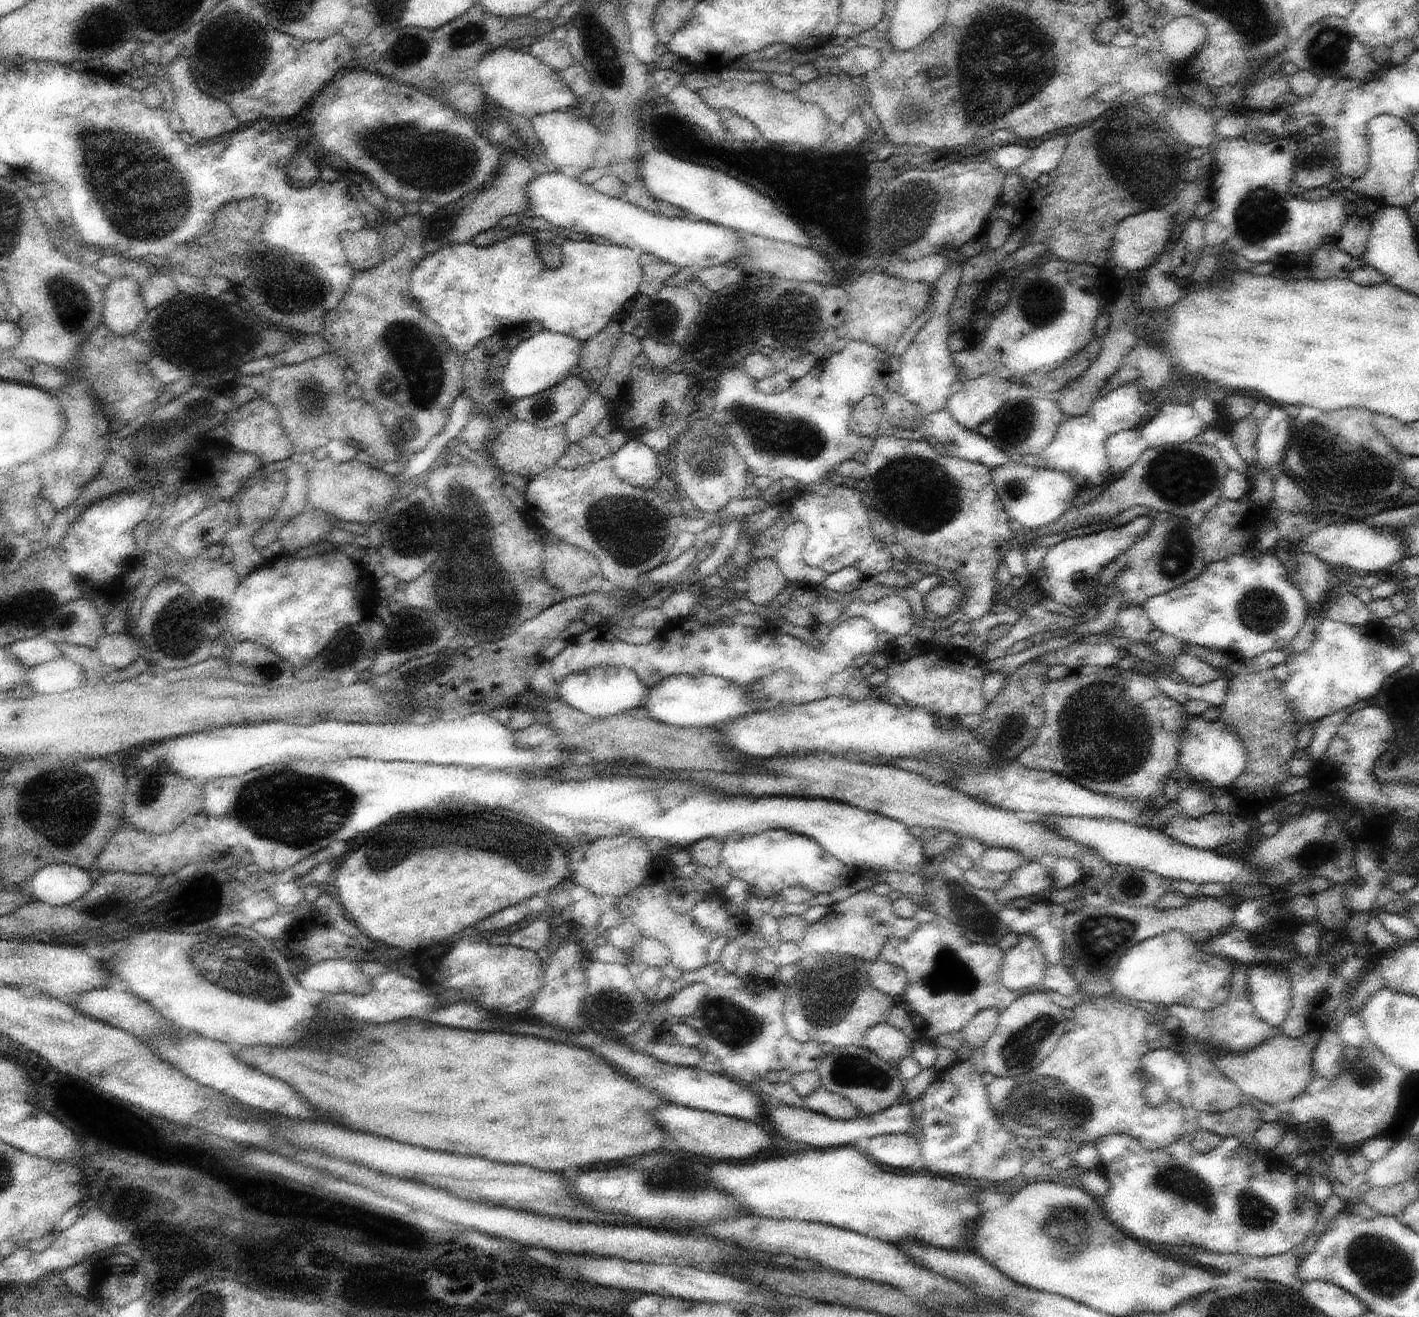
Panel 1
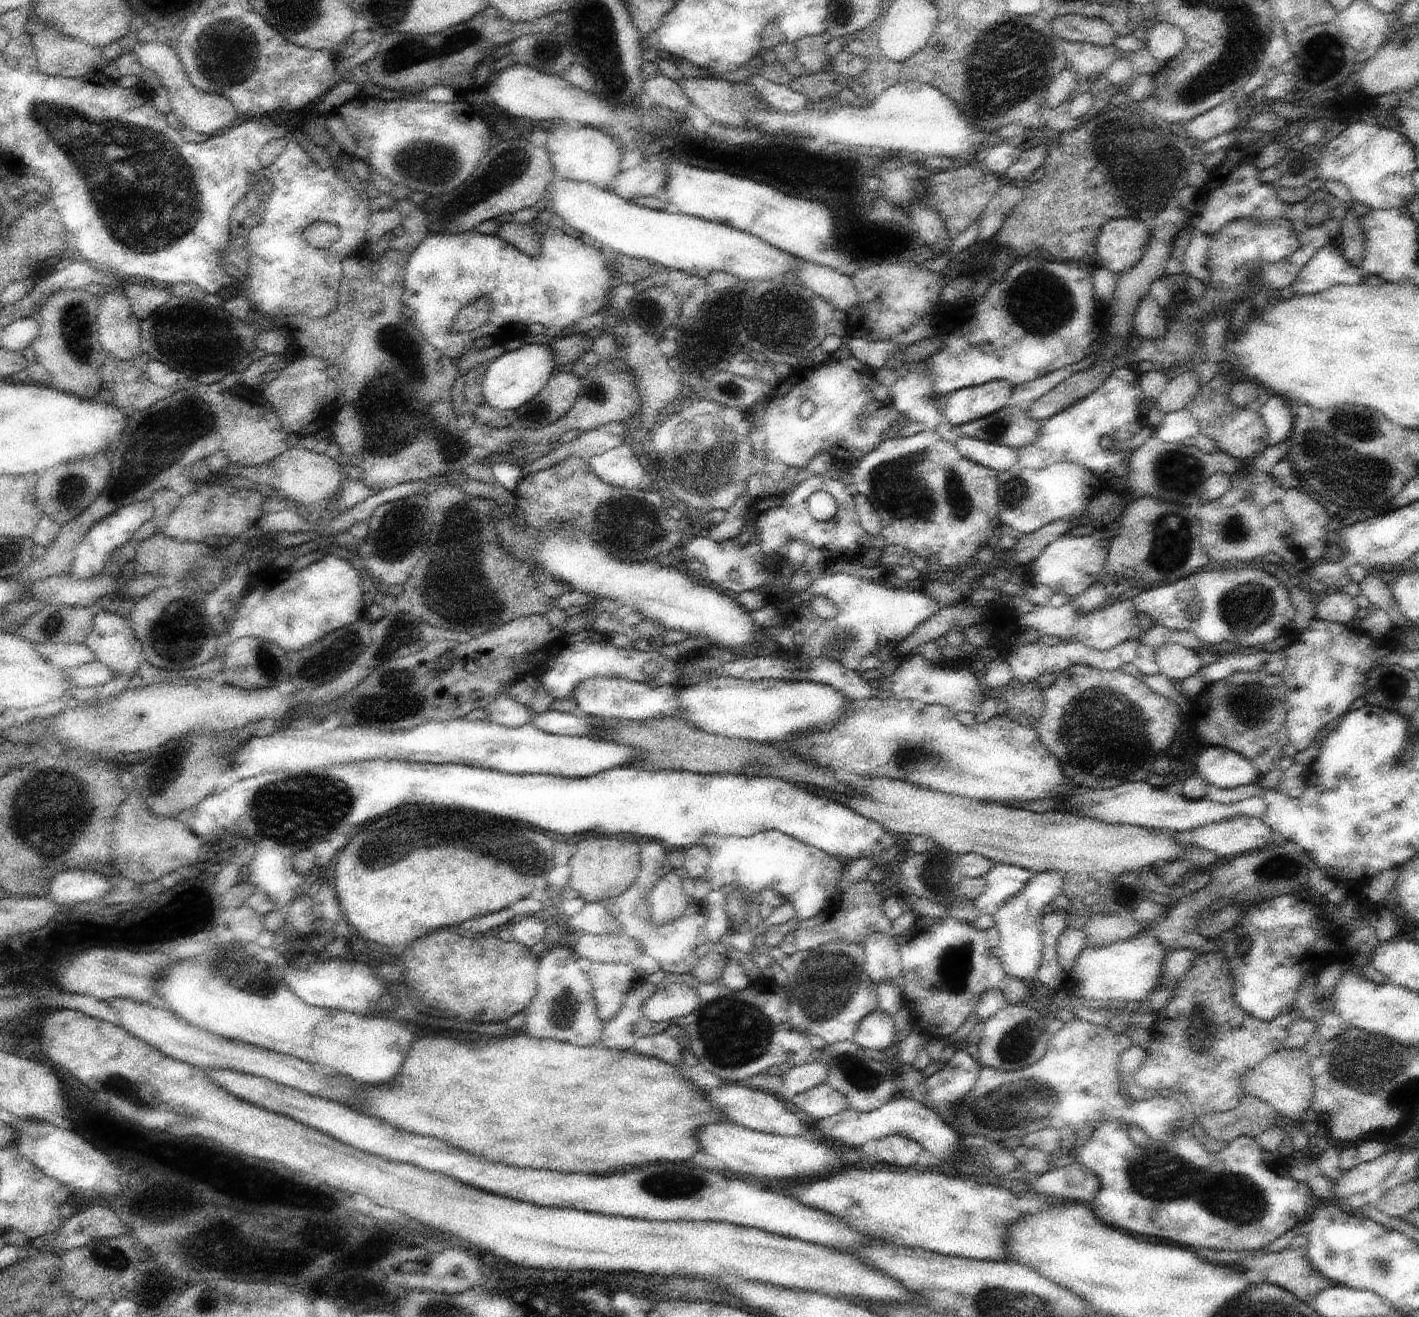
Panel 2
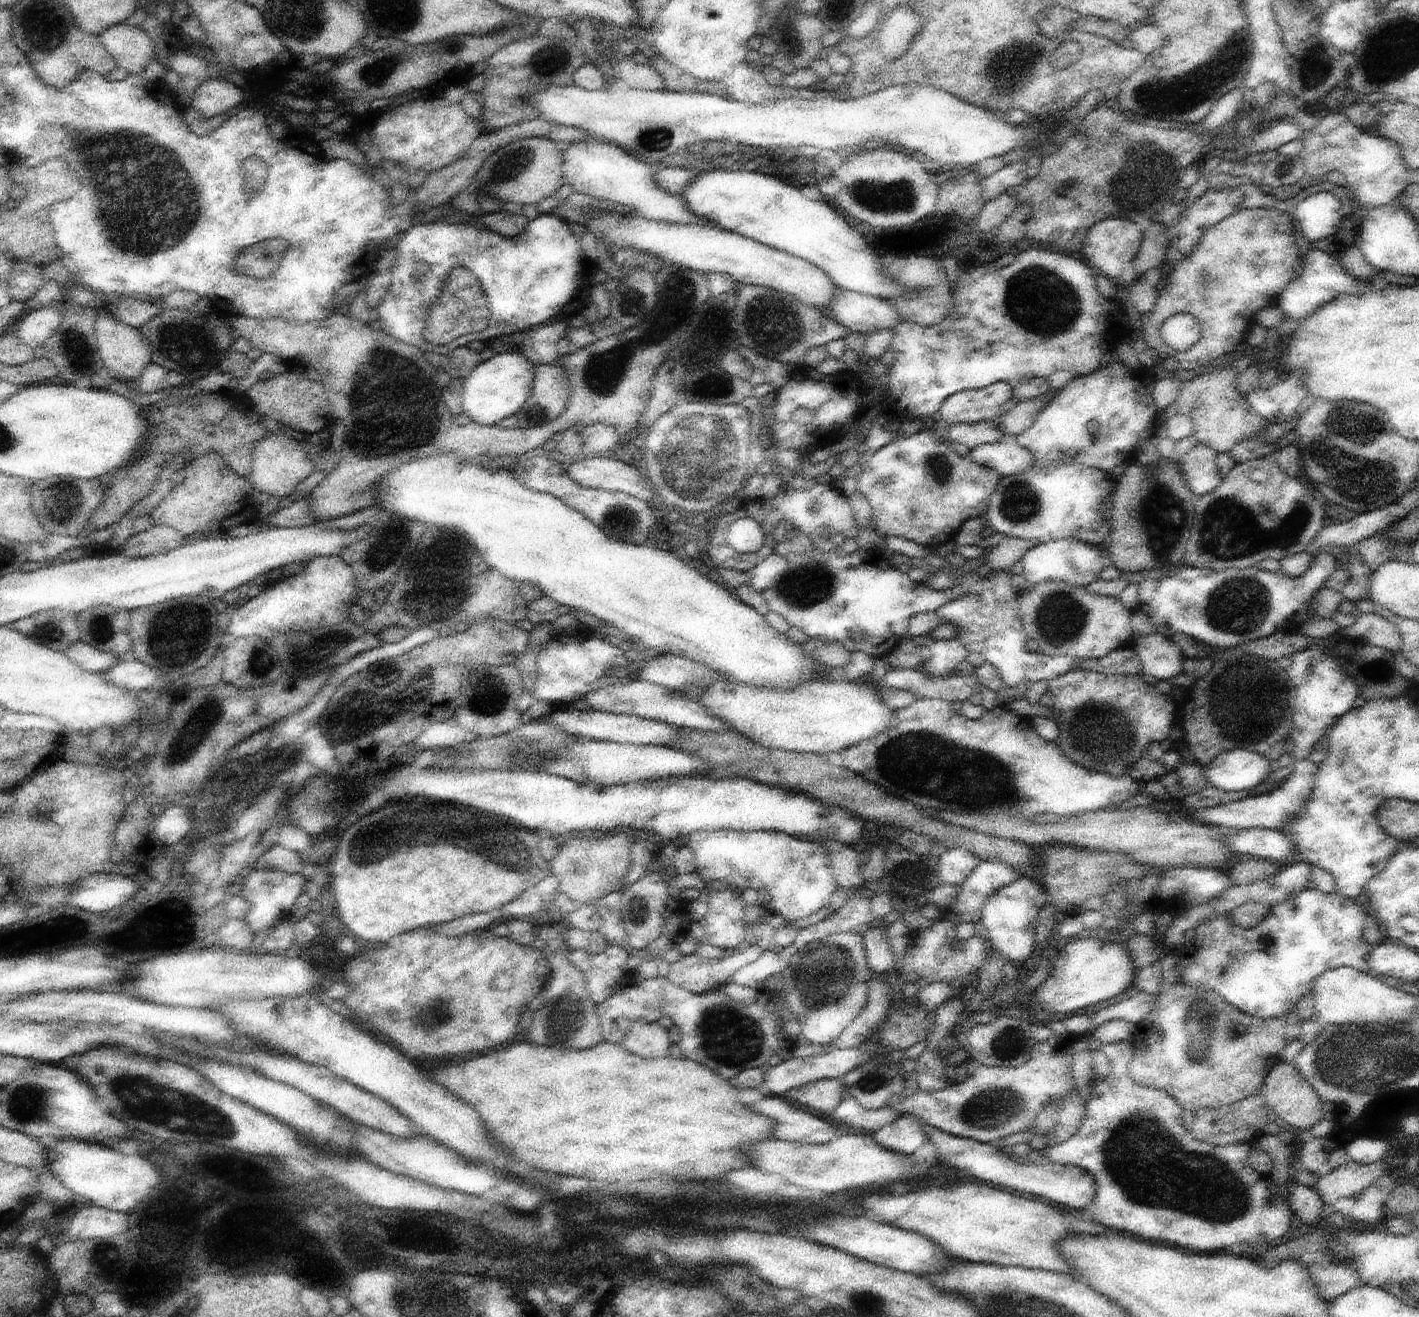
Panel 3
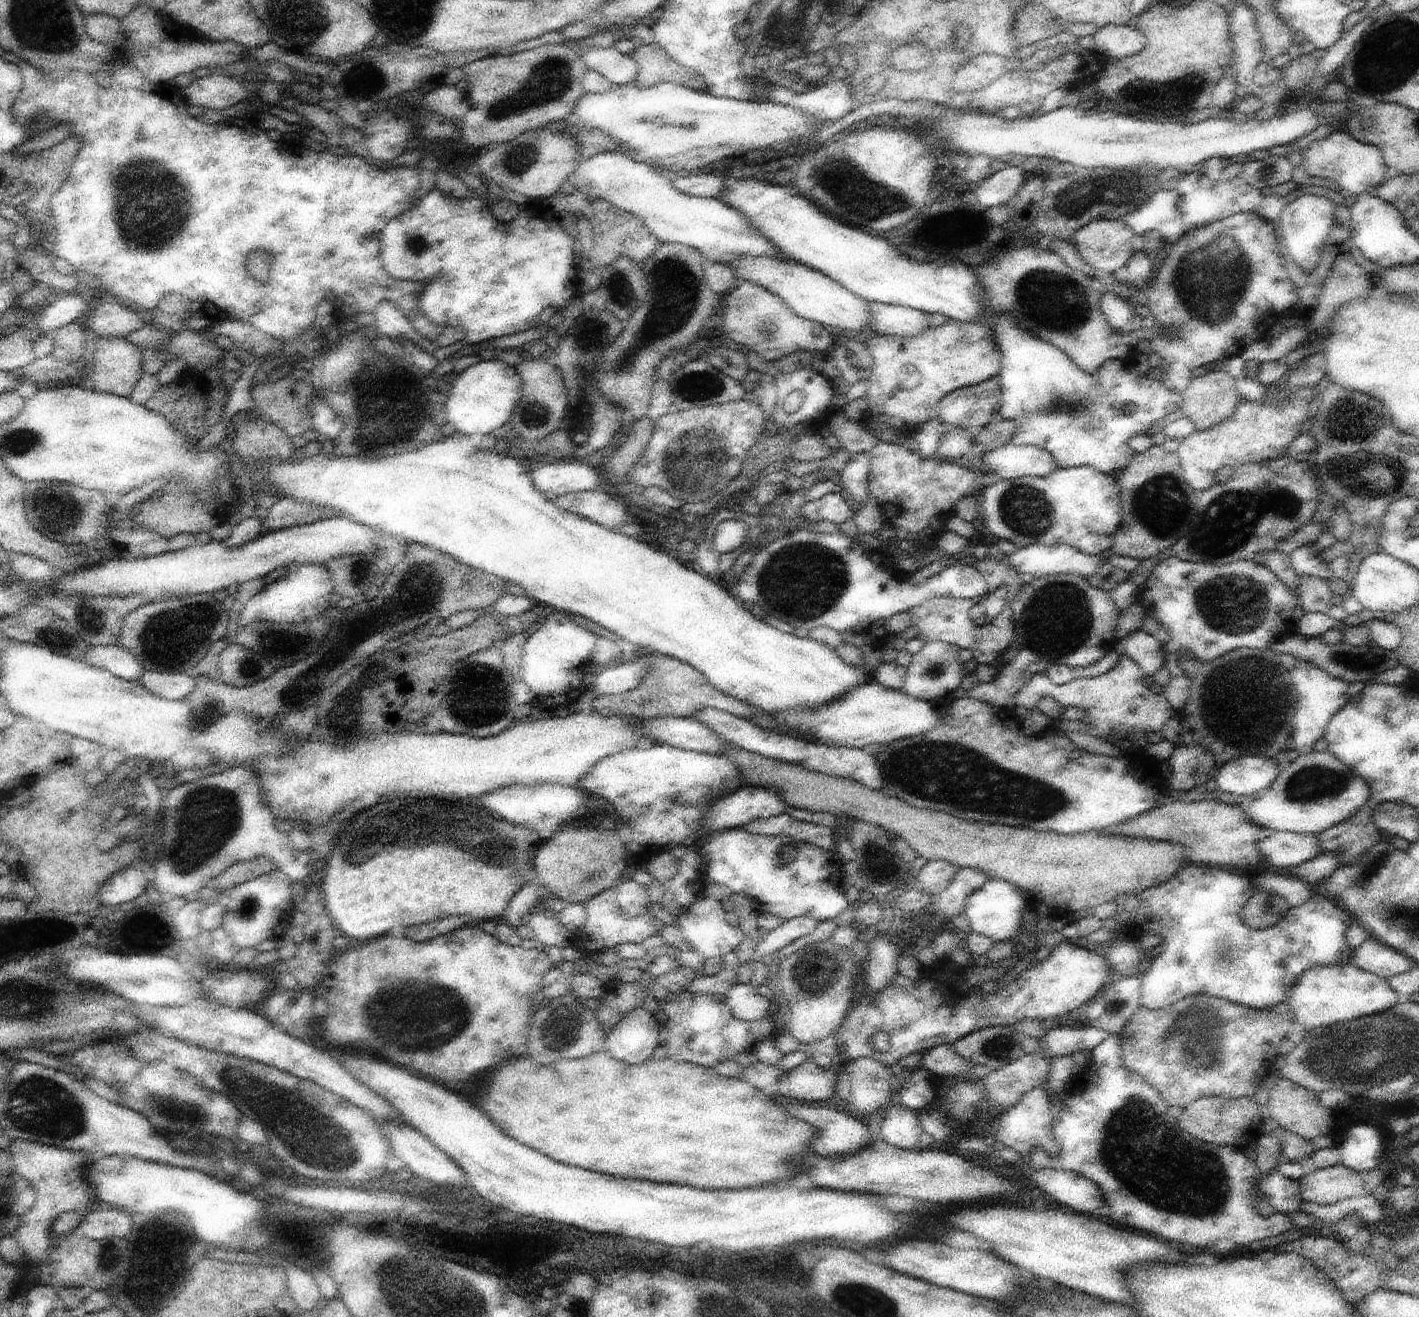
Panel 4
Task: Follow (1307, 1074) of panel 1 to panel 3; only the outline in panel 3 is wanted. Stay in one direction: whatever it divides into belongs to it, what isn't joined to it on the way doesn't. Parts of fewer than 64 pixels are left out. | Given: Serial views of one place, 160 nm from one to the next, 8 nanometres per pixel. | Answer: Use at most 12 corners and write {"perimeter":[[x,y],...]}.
{"perimeter":[[1281,1058],[1260,1093],[1296,1130],[1323,1118],[1323,1100]]}

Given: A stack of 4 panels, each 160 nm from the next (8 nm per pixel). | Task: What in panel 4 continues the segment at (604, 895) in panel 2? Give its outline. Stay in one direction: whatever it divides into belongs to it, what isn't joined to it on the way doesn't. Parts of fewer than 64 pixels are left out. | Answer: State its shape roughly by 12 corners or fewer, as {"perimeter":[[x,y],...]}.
{"perimeter":[[570,824],[534,859],[550,894],[585,904],[616,886],[616,830]]}

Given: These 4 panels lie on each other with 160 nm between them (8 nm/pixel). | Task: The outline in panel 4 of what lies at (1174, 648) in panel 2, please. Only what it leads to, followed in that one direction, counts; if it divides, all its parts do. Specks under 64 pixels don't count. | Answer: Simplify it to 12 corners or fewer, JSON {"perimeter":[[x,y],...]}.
{"perimeter":[[1142,629],[1120,649],[1152,677],[1166,666],[1163,643]]}

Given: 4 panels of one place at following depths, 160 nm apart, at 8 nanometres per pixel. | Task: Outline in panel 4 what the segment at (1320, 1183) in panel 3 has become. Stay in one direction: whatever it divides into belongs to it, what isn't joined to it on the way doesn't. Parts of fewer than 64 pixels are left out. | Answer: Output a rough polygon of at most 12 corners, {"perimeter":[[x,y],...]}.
{"perimeter":[[1340,1162],[1298,1180],[1306,1202],[1333,1205],[1368,1196],[1386,1176]]}

